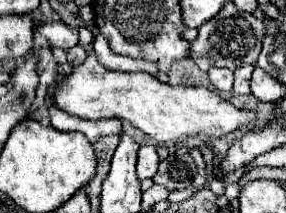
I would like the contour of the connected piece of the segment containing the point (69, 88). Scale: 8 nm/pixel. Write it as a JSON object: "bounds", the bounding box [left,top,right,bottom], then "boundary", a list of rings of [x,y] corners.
{"bounds":[52,49,256,145],"boundary":[[[88,49],[88,57],[82,65],[72,67],[72,73],[66,75],[62,79],[62,83],[56,85],[54,93],[52,93],[54,105],[70,115],[76,115],[80,119],[88,119],[88,121],[98,121],[98,119],[126,119],[130,121],[134,127],[142,129],[146,135],[150,135],[152,139],[158,141],[158,145],[168,143],[170,139],[182,139],[188,135],[202,135],[208,139],[220,139],[232,131],[236,131],[238,127],[246,125],[254,125],[256,123],[256,115],[250,111],[240,111],[236,109],[232,103],[224,101],[216,91],[210,91],[206,87],[186,87],[186,85],[178,85],[172,87],[168,83],[160,83],[156,77],[148,75],[148,73],[122,73],[122,71],[110,71],[104,65],[98,63],[96,55],[90,53]]]}

